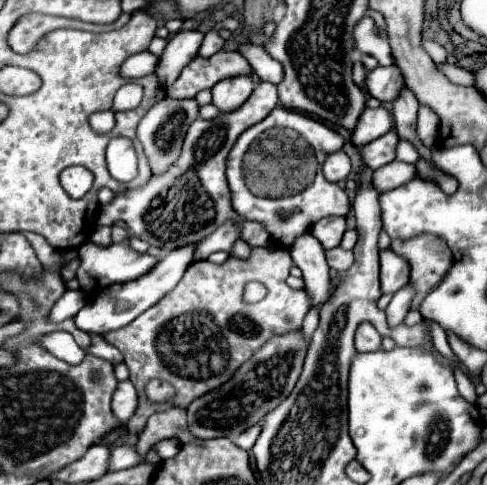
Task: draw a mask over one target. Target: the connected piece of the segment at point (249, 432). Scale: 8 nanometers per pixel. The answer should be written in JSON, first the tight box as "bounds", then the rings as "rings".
{"bounds":[233,425,259,451],"rings":[[[257,425],[257,427],[251,427],[251,429],[245,429],[245,431],[243,431],[241,435],[237,435],[237,439],[233,439],[233,441],[237,443],[237,447],[249,451],[249,449],[255,445],[257,437],[259,437],[259,425]]]}

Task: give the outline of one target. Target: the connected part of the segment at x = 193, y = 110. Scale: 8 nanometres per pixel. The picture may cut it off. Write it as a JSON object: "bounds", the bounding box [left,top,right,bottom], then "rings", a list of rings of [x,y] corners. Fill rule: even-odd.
{"bounds":[137,97,199,175],"rings":[[[165,97],[157,105],[153,105],[149,109],[149,113],[141,119],[141,123],[137,127],[137,137],[143,143],[143,149],[149,159],[149,167],[151,167],[153,175],[163,175],[171,167],[171,163],[175,163],[179,159],[185,133],[197,117],[199,117],[199,105],[195,99],[175,101],[171,97]]]}

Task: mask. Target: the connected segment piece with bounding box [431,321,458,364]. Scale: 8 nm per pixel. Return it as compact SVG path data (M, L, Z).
M434 321L431 323L431 334L434 347L445 357L450 359L454 364L458 364L457 358L447 341L447 335L440 325Z

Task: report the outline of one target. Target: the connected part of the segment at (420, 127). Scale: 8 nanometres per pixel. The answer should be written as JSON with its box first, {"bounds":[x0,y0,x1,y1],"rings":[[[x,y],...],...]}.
{"bounds":[417,105,439,147],"rings":[[[425,105],[419,107],[419,121],[417,121],[417,135],[427,145],[433,147],[439,141],[439,117]]]}

